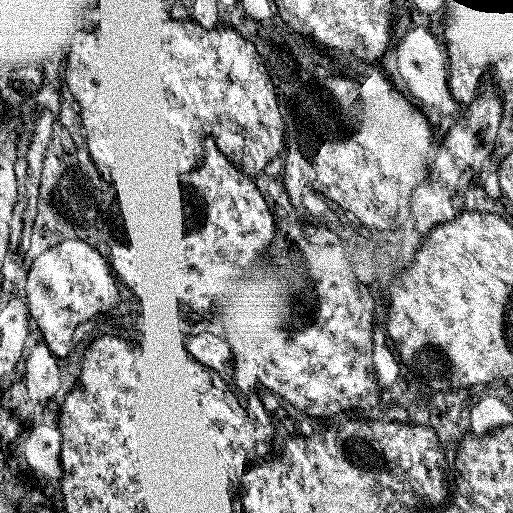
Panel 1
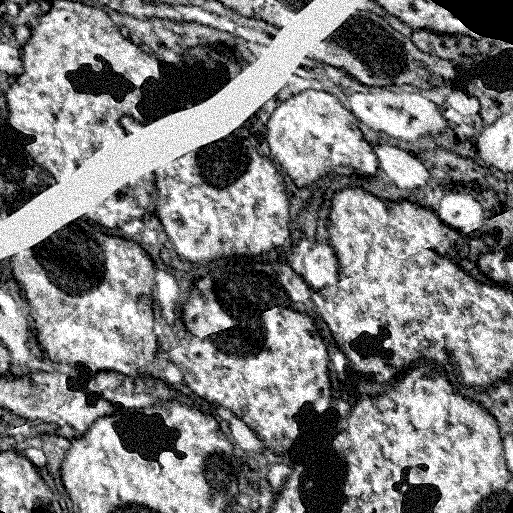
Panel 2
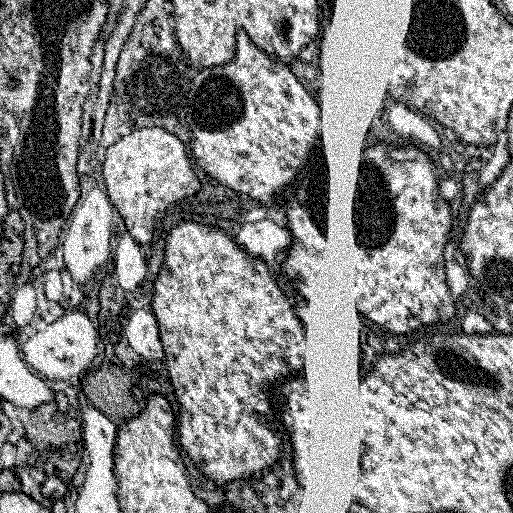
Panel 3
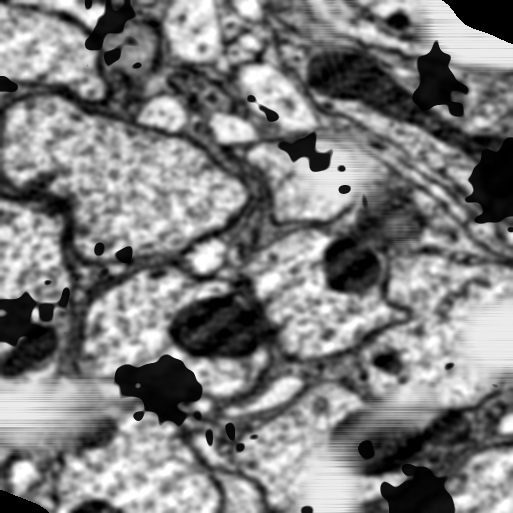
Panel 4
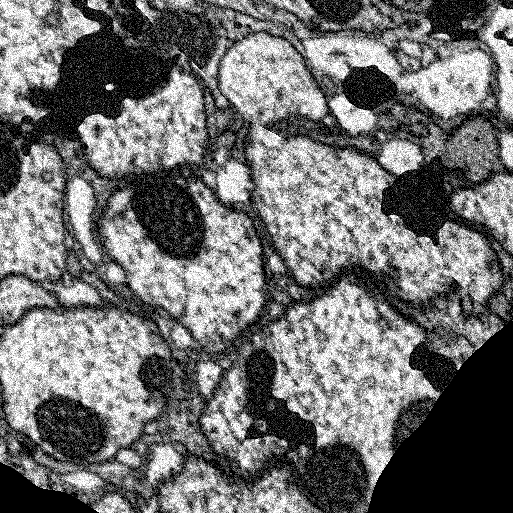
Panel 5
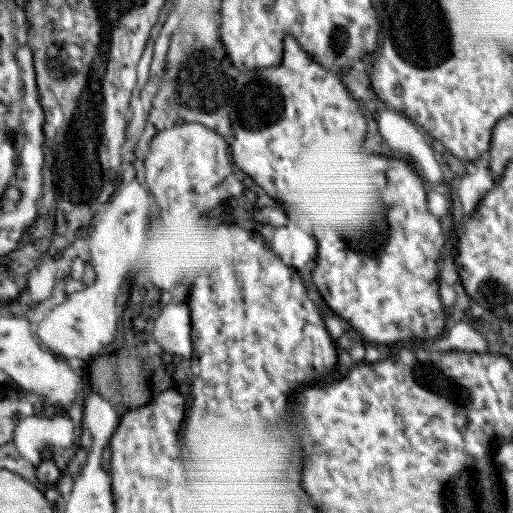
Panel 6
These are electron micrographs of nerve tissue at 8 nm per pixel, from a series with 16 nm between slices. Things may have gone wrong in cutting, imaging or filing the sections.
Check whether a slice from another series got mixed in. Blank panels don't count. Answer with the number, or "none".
none

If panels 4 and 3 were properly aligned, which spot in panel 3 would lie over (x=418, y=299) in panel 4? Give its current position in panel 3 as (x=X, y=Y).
(x=223, y=29)

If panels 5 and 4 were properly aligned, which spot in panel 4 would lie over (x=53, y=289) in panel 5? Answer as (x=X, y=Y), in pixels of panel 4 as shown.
(x=225, y=464)

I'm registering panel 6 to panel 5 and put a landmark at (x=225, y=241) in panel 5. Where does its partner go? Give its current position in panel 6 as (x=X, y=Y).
(x=346, y=272)

